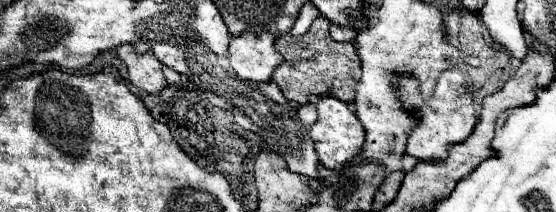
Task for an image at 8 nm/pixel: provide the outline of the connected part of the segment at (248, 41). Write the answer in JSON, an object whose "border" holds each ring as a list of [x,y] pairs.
{"border":[[[242,32],[230,40],[230,66],[244,80],[270,82],[282,56],[274,48],[274,36],[268,32]]]}

